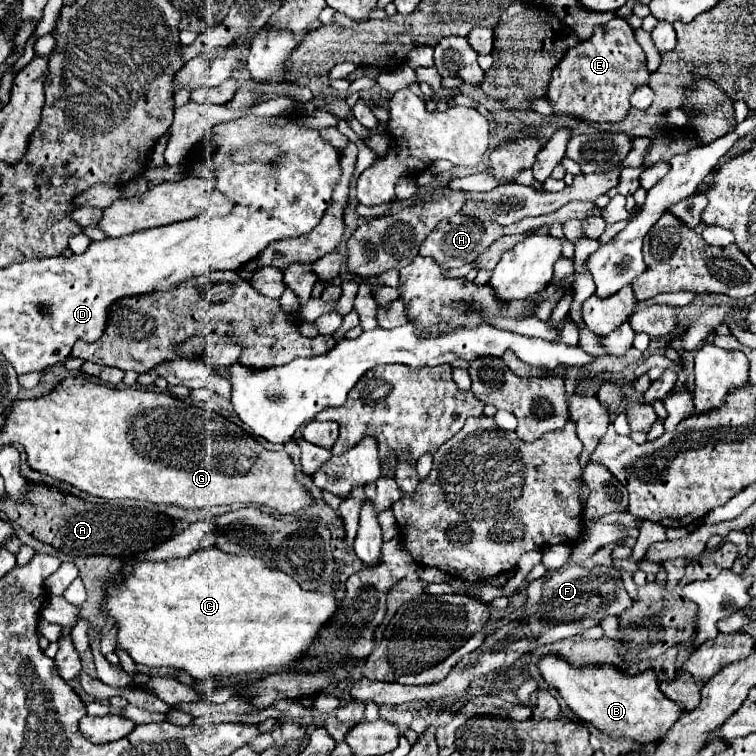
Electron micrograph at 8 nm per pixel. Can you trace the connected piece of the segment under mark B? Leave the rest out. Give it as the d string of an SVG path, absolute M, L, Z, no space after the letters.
M543 656L539 670L567 702L567 706L585 722L611 738L631 738L635 742L663 742L671 726L681 718L683 710L657 686L657 676L647 670L639 676L629 676L613 666L577 668L557 656Z

